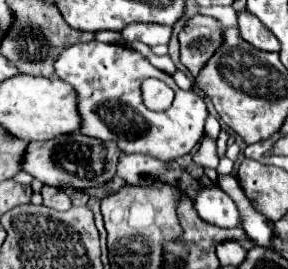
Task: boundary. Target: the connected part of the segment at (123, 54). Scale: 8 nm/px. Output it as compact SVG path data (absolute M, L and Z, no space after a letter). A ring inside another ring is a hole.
M97 40L73 44L59 54L59 58L55 62L55 74L79 92L79 112L83 114L81 132L87 136L93 136L93 138L101 138L105 142L111 140L125 154L147 154L147 156L155 156L157 160L171 162L171 160L177 160L181 156L189 154L193 150L193 146L203 140L203 128L205 128L205 120L209 116L203 98L191 90L181 90L167 72L155 68L141 52L137 52L125 44L105 44L105 42L97 42ZM147 78L161 78L175 90L175 100L167 112L153 112L143 104L141 82Z

